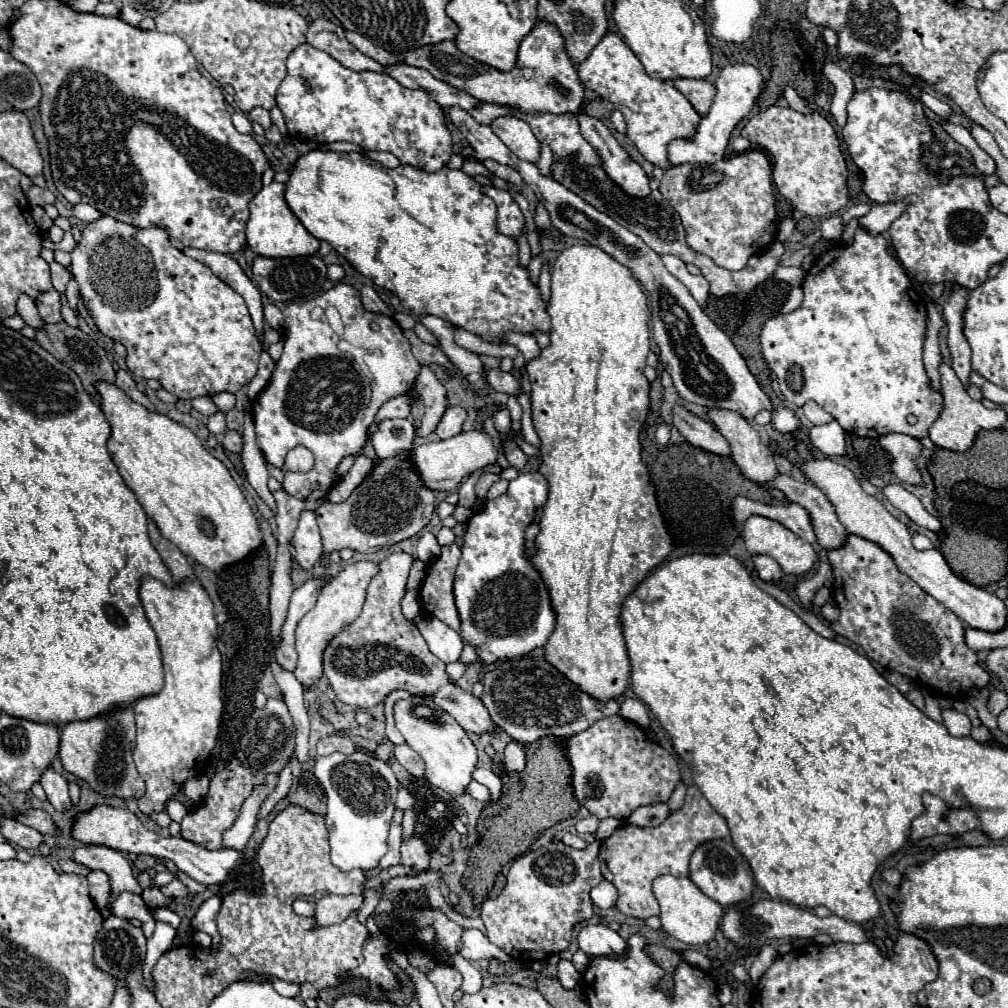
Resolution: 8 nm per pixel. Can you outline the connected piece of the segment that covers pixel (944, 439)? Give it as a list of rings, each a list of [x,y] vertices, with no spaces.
[[[941,364],[939,372],[941,372],[941,394],[945,398],[945,408],[943,408],[941,416],[929,428],[929,438],[939,448],[947,448],[947,450],[955,450],[955,452],[965,452],[965,450],[969,450],[973,446],[973,440],[975,440],[979,430],[1001,428],[1005,424],[1005,420],[1007,420],[1007,414],[1003,412],[1003,408],[989,410],[981,402],[973,400],[967,394],[965,386],[961,384],[961,380],[957,378],[957,374],[953,372],[953,368],[949,364]]]

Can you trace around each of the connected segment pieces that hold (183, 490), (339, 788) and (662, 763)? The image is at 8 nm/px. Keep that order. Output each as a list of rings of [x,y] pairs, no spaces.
[[[99,382],[101,408],[111,424],[109,452],[125,484],[135,492],[159,532],[187,558],[213,572],[247,562],[263,544],[261,526],[223,462],[211,456],[185,426],[135,404],[123,390]]]
[[[355,752],[355,754],[329,754],[315,760],[315,776],[327,794],[325,822],[329,828],[331,862],[347,870],[373,870],[387,852],[387,832],[395,810],[395,798],[399,782],[393,770],[379,758]]]
[[[621,716],[597,720],[591,728],[571,736],[567,756],[571,756],[573,766],[575,798],[601,820],[609,816],[623,820],[639,806],[667,802],[681,780],[673,754],[649,740],[643,728]]]

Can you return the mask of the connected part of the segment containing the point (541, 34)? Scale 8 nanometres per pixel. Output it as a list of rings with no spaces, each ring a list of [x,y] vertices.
[[[539,20],[535,28],[523,38],[519,48],[519,60],[511,72],[497,72],[495,68],[465,56],[463,52],[459,52],[453,40],[415,48],[405,54],[403,62],[409,66],[429,70],[435,78],[475,96],[477,100],[493,102],[493,104],[511,104],[511,108],[519,108],[521,112],[577,114],[583,106],[583,86],[579,82],[573,62],[567,56],[565,40],[559,28],[545,20]]]

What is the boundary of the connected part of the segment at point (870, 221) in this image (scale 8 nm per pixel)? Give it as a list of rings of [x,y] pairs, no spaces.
[[[899,202],[899,204],[873,204],[871,210],[859,218],[859,226],[865,228],[873,236],[883,234],[891,226],[891,222],[897,216],[901,216],[903,210],[905,210],[903,202]]]

